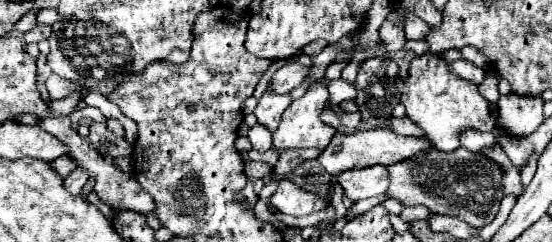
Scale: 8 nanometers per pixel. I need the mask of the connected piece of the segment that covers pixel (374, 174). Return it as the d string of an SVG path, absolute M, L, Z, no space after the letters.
M370 166L362 170L346 170L338 176L338 184L344 188L344 194L352 200L364 200L378 194L384 194L390 186L384 166Z

